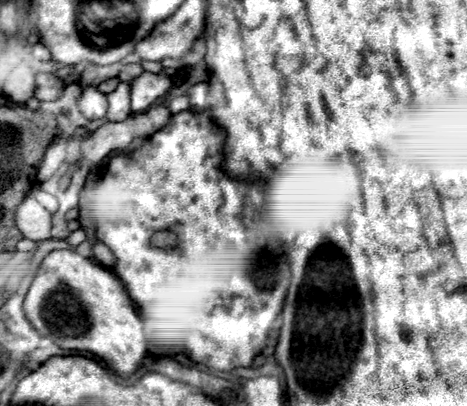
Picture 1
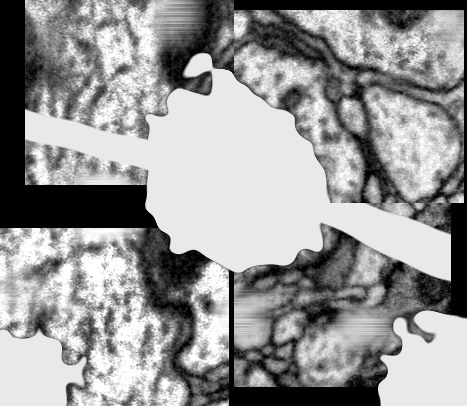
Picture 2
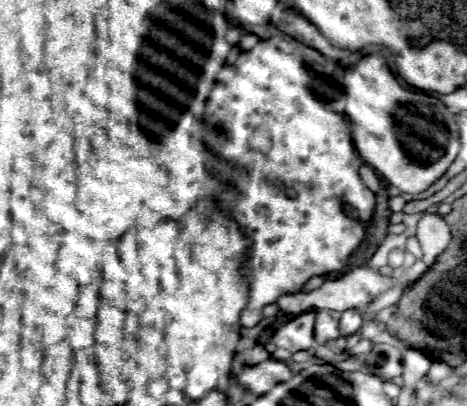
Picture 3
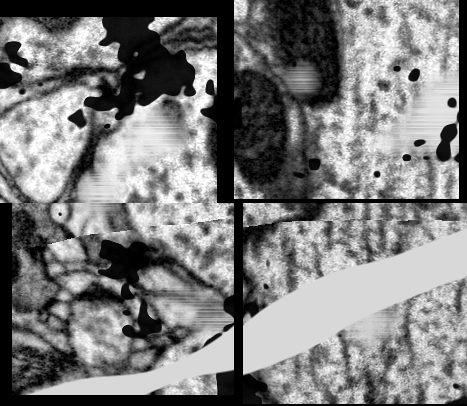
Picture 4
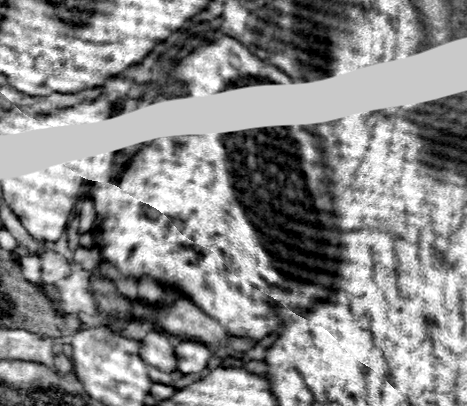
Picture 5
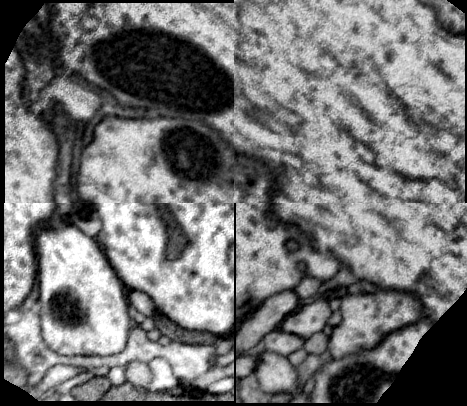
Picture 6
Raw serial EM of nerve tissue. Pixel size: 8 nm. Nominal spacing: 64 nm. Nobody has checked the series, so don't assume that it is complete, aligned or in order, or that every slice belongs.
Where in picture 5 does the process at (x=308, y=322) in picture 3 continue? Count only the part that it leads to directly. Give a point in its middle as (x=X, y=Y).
(x=192, y=357)

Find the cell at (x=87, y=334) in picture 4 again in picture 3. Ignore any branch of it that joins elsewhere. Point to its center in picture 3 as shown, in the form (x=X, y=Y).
(x=351, y=321)

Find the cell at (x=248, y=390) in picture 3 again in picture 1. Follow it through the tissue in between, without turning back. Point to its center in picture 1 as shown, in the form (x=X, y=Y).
(x=174, y=36)

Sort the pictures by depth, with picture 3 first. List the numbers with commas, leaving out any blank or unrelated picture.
3, 1, 6, 4, 2, 5

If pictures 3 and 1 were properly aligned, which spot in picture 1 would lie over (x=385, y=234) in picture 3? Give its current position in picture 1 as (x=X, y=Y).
(x=79, y=206)

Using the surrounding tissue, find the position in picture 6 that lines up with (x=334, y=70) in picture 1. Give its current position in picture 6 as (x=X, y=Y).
(x=391, y=162)

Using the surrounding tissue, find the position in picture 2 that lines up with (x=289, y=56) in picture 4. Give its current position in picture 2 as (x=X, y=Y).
(x=210, y=42)

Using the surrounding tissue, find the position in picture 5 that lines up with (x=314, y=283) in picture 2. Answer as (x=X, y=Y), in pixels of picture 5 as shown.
(x=124, y=303)

